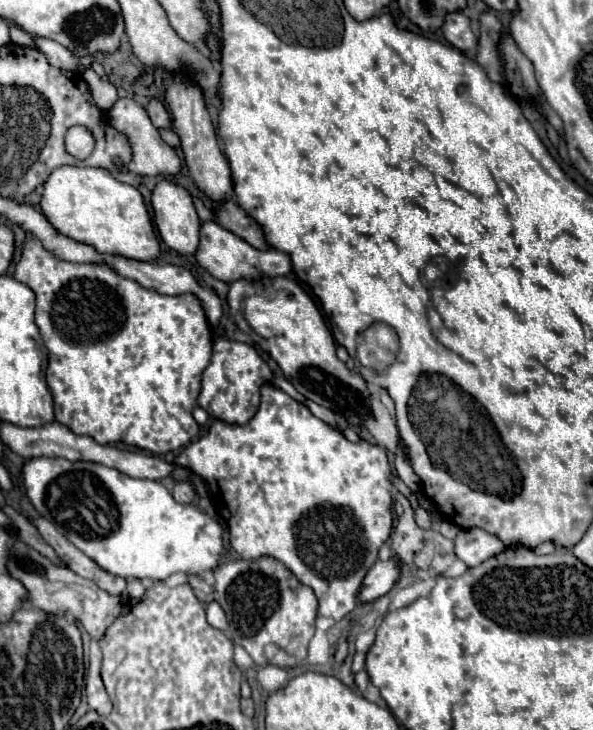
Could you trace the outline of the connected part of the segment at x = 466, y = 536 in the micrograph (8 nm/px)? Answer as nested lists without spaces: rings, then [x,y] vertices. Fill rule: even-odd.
[[[462,528],[454,542],[456,542],[456,556],[464,560],[470,568],[482,564],[484,560],[496,556],[498,552],[502,552],[502,548],[506,548],[506,544],[498,540],[498,536],[482,528],[468,528],[468,530]]]

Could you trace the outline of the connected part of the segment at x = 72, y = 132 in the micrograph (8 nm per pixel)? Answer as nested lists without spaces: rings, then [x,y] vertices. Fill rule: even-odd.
[[[74,126],[66,132],[64,144],[66,144],[66,152],[70,156],[74,156],[76,160],[86,160],[86,156],[90,156],[90,152],[94,150],[94,136],[92,136],[90,128]]]

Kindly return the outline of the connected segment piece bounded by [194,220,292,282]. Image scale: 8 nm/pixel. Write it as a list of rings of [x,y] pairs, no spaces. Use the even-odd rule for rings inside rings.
[[[206,220],[200,226],[200,244],[196,250],[196,262],[206,268],[214,278],[224,280],[224,282],[236,282],[240,278],[252,280],[258,276],[288,276],[292,272],[292,264],[290,264],[290,256],[286,252],[280,250],[256,250],[250,244],[246,244],[242,238],[238,238],[236,234],[232,234],[230,230],[222,228],[218,222],[214,220]]]

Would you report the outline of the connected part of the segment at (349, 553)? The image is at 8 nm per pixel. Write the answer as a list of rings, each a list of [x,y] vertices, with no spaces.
[[[262,384],[260,388],[260,406],[254,418],[246,424],[228,424],[222,420],[212,420],[212,426],[208,430],[208,436],[198,438],[196,442],[188,444],[180,456],[176,458],[176,464],[182,468],[190,468],[198,476],[202,476],[208,482],[208,492],[212,496],[212,504],[216,506],[218,514],[228,522],[230,528],[230,544],[232,548],[244,558],[244,560],[260,560],[262,556],[272,556],[280,560],[302,584],[310,586],[318,598],[318,614],[330,616],[336,620],[342,620],[348,612],[354,610],[358,602],[358,590],[360,584],[370,570],[370,566],[376,562],[376,554],[382,542],[388,540],[392,532],[392,468],[388,462],[386,452],[380,446],[362,442],[348,442],[338,430],[328,426],[326,422],[318,420],[304,404],[290,398],[286,392],[272,384]]]

